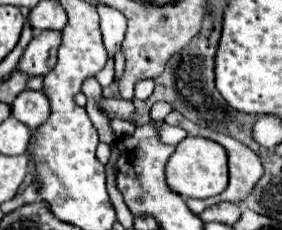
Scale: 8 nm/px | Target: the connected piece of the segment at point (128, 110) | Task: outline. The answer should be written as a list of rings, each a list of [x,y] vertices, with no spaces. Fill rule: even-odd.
[[[102,99],[100,107],[116,119],[126,119],[134,123],[134,103],[132,101],[124,101],[124,99]]]

